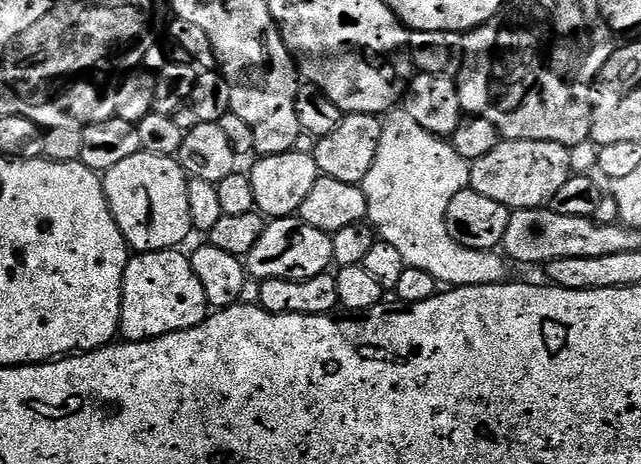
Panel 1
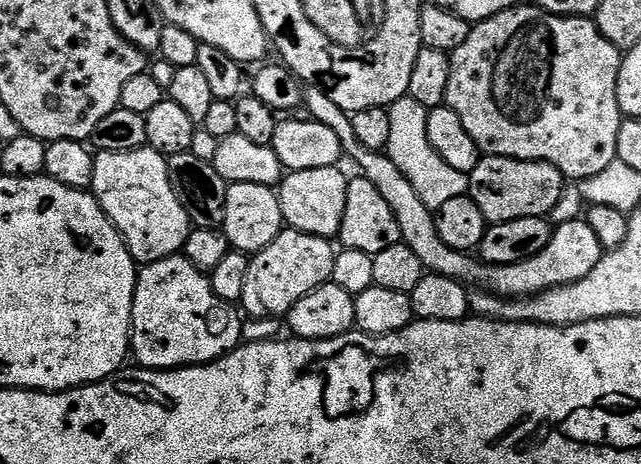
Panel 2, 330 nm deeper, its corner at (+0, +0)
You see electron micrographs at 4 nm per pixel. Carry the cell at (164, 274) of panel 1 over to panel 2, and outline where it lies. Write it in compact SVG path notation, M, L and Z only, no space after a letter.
M182 254L167 256L139 269L132 303L132 334L130 352L135 363L142 368L167 370L189 368L191 364L208 364L240 347L241 321L232 317L233 309L218 298L212 289L212 281L200 272Z

